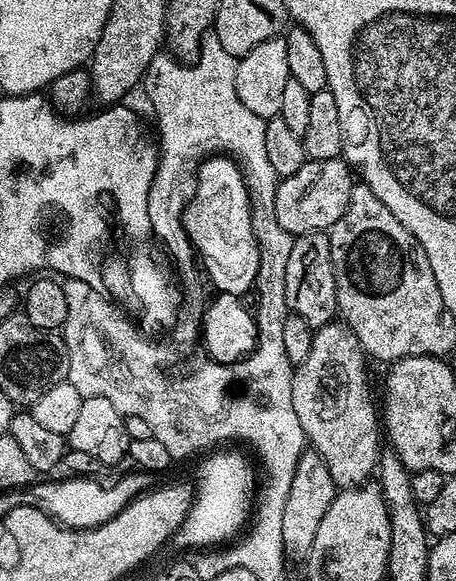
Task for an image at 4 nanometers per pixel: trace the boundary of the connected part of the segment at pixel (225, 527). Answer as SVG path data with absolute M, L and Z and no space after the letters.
M234 448L213 451L200 460L203 461L196 470L196 482L192 484L189 512L174 533L173 546L182 550L212 548L230 537L233 539L247 525L256 492L254 472L244 455L230 449Z

